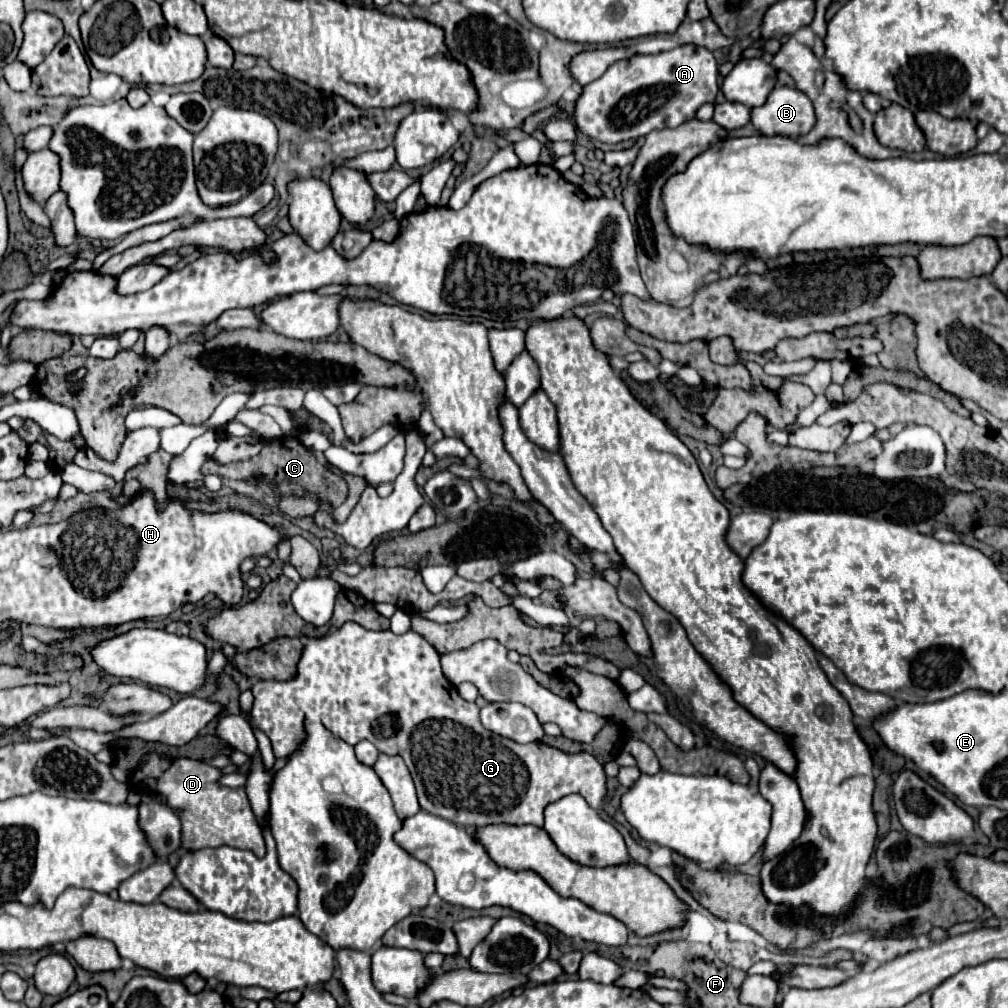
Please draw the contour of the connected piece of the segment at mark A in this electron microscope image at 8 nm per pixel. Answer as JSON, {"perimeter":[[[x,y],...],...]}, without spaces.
{"perimeter":[[[683,44],[655,56],[619,60],[611,64],[601,78],[583,86],[573,108],[575,126],[581,134],[605,144],[641,138],[661,128],[677,128],[695,118],[699,106],[715,102],[719,92],[717,76],[713,54],[695,44]]]}

